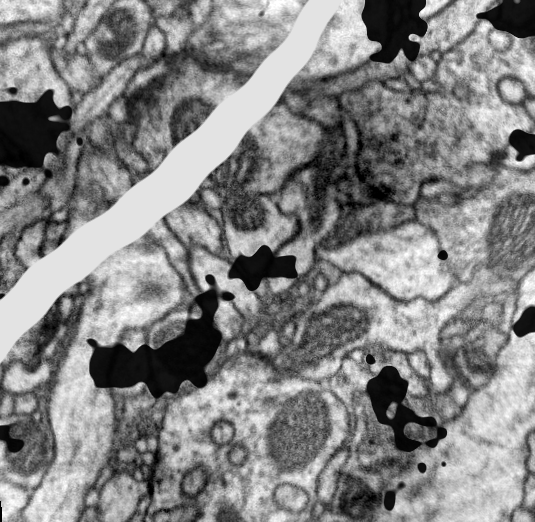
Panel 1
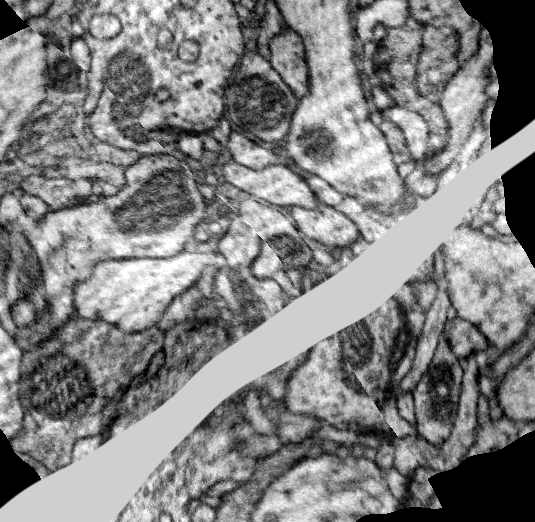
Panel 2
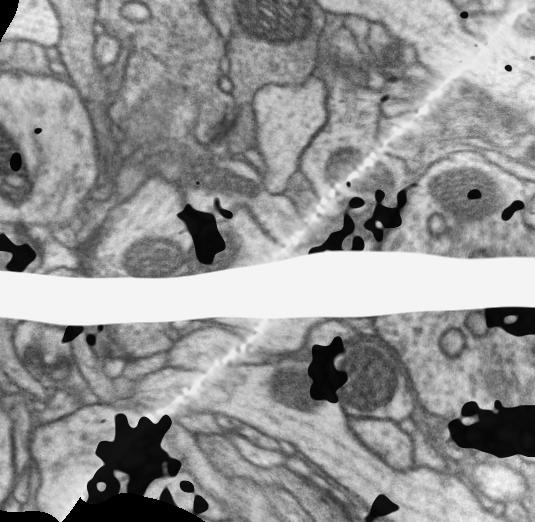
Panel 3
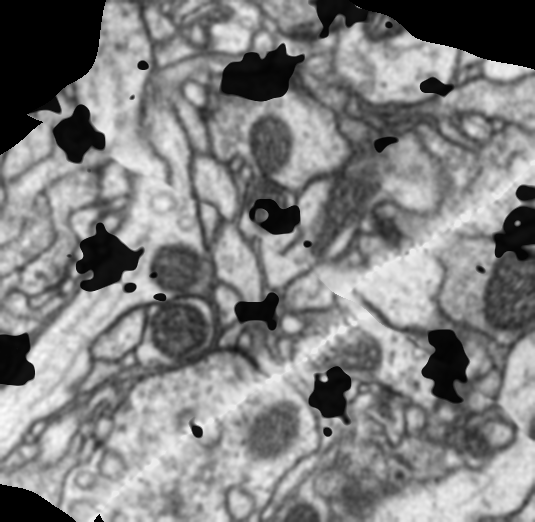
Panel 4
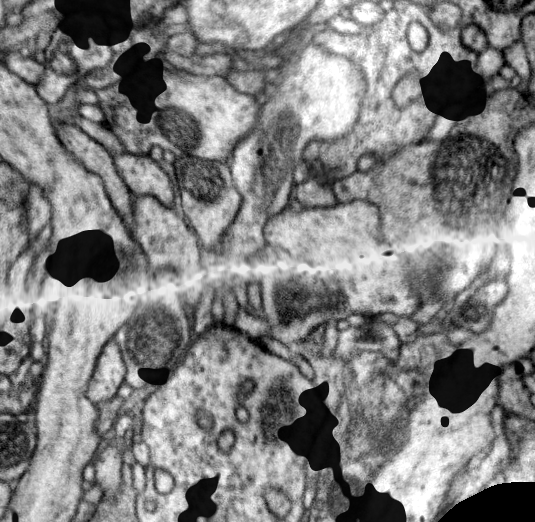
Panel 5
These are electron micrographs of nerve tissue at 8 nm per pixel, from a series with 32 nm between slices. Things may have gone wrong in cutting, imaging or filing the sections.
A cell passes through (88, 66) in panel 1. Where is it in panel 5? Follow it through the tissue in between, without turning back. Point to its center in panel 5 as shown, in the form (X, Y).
(28, 68)

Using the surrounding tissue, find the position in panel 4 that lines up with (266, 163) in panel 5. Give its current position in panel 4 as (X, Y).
(334, 203)

